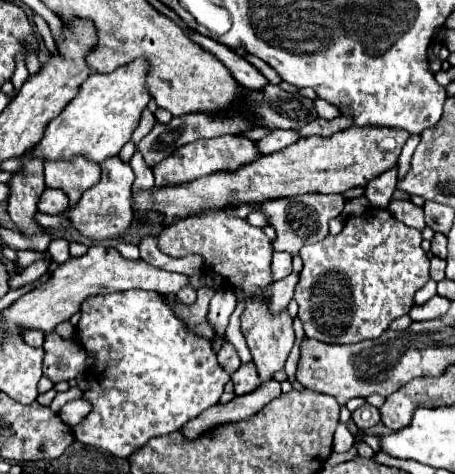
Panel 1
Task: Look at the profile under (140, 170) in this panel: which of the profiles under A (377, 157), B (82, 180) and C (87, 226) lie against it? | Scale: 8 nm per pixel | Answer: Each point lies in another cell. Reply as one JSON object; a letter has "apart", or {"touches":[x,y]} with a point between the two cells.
{"A":{"touches":[144,191]},"B":"apart","C":{"touches":[133,177]}}

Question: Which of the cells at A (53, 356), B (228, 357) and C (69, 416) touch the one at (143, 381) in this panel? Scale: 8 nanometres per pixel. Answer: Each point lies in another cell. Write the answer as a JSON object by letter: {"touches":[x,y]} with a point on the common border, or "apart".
{"A":{"touches":[81,346]},"B":{"touches":[220,365]},"C":{"touches":[87,414]}}

